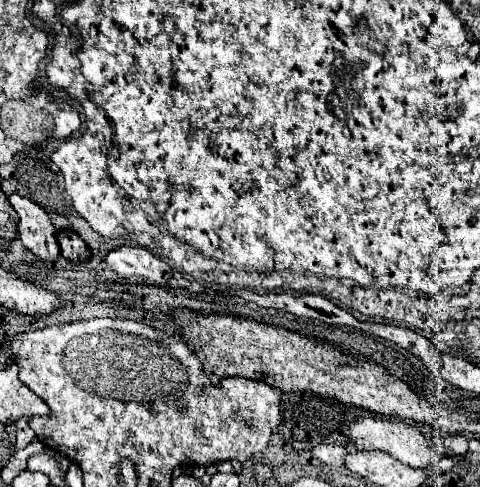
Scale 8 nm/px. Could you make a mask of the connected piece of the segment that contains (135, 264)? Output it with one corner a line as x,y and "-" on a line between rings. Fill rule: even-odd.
119,247
107,253
105,257
107,265
121,277
142,277
147,280
157,281
157,284
165,283
165,275
169,272
169,266
151,255
143,247

